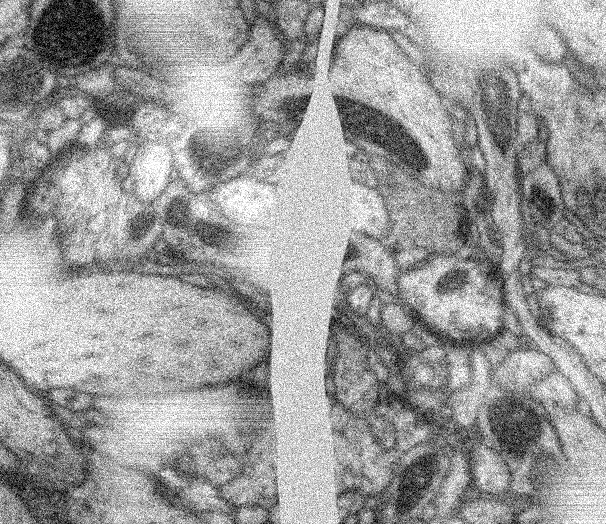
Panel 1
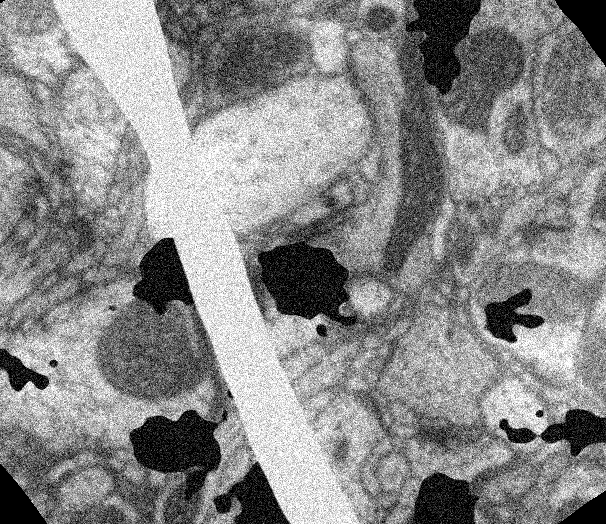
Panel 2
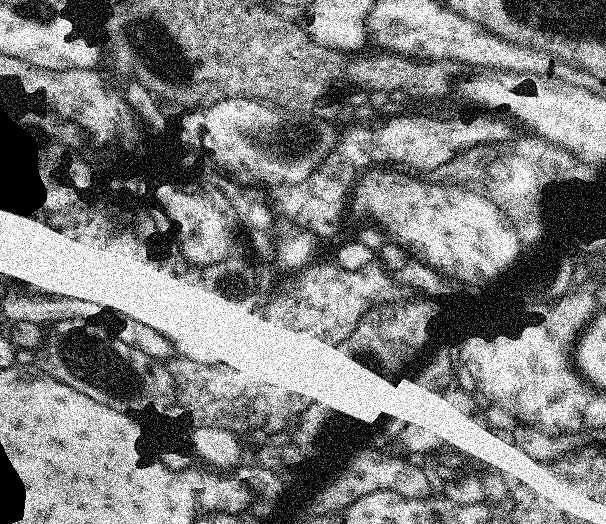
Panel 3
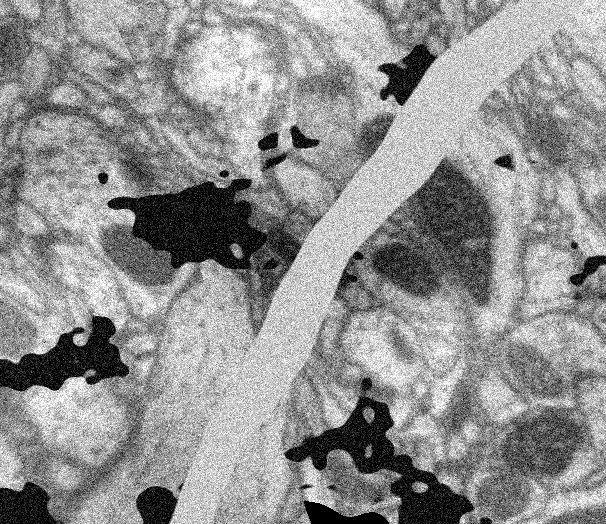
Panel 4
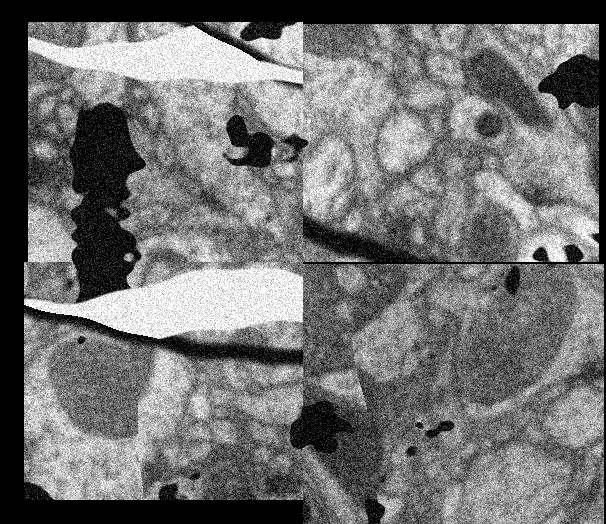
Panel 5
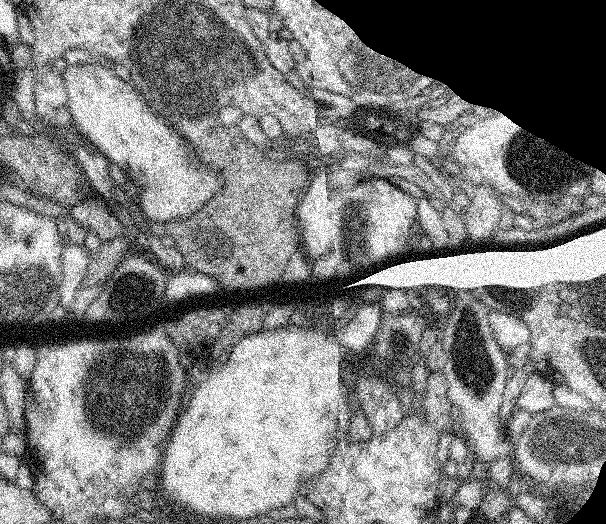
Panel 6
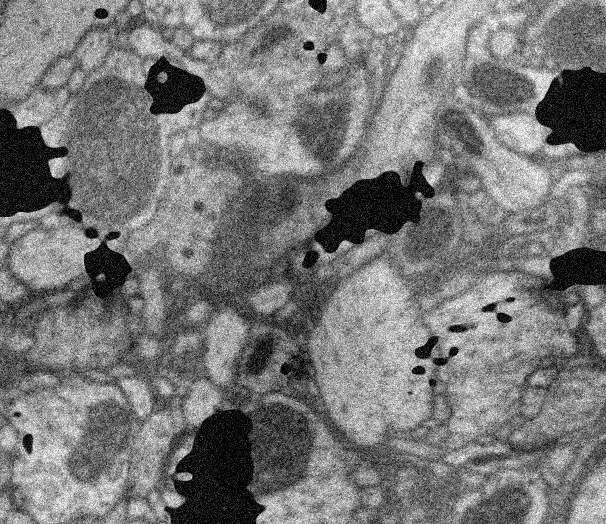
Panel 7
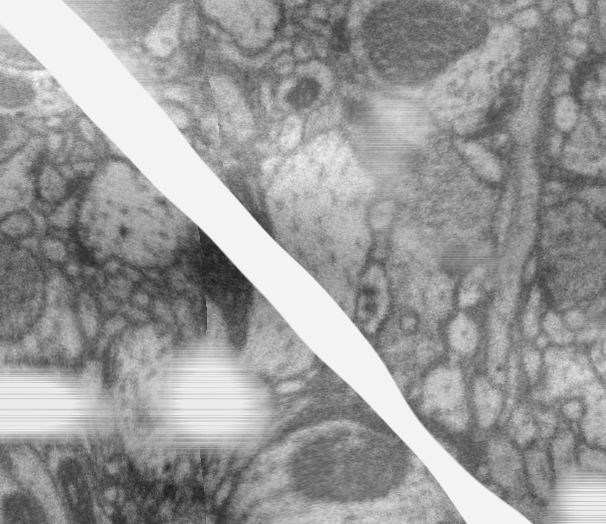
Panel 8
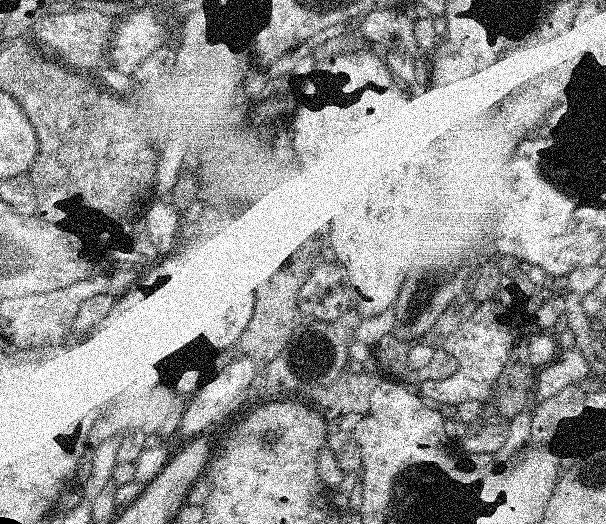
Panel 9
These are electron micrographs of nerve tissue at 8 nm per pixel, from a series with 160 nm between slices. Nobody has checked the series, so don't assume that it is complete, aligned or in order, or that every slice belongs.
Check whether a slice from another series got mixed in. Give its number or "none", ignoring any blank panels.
3

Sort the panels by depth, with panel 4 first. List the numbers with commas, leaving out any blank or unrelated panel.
4, 1, 6, 7, 5, 2, 8, 9

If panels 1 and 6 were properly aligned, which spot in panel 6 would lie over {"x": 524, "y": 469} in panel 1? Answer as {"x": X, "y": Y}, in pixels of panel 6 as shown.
{"x": 520, "y": 304}

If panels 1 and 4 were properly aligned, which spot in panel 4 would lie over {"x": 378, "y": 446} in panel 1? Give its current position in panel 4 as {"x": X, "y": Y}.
{"x": 81, "y": 170}

